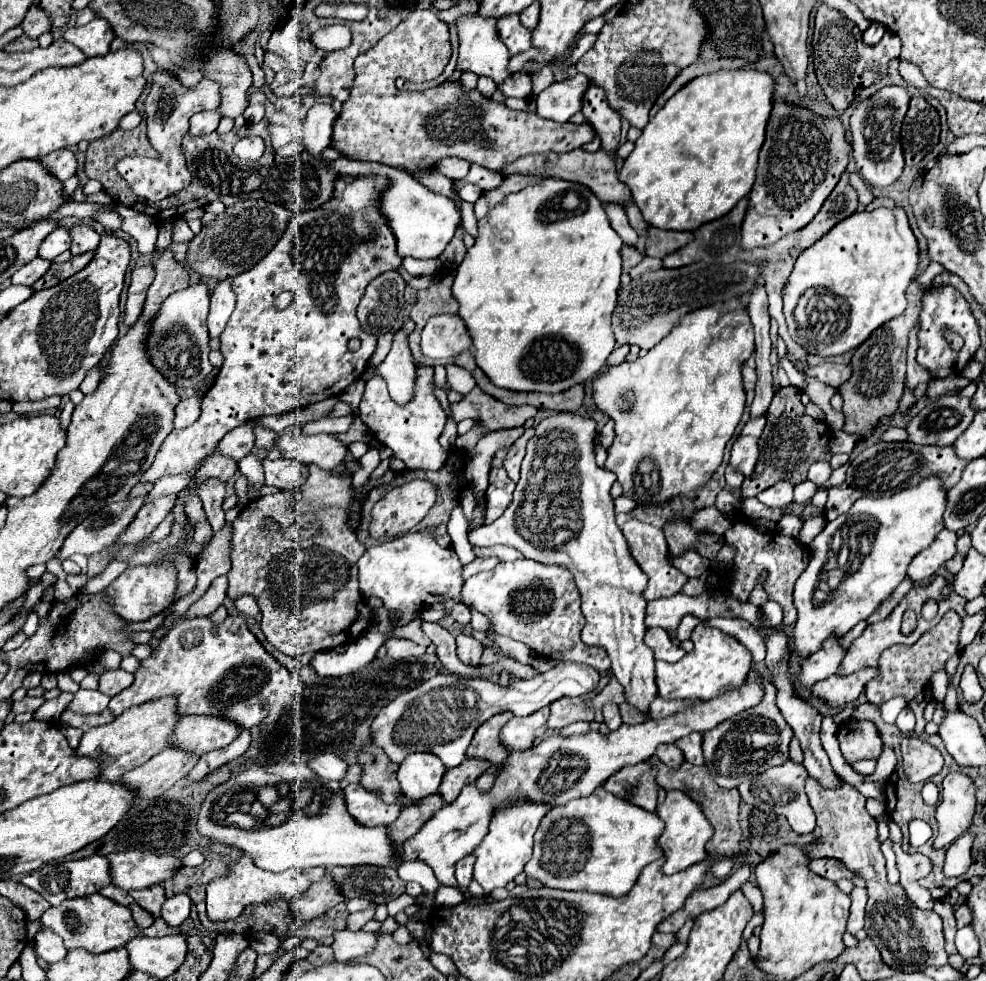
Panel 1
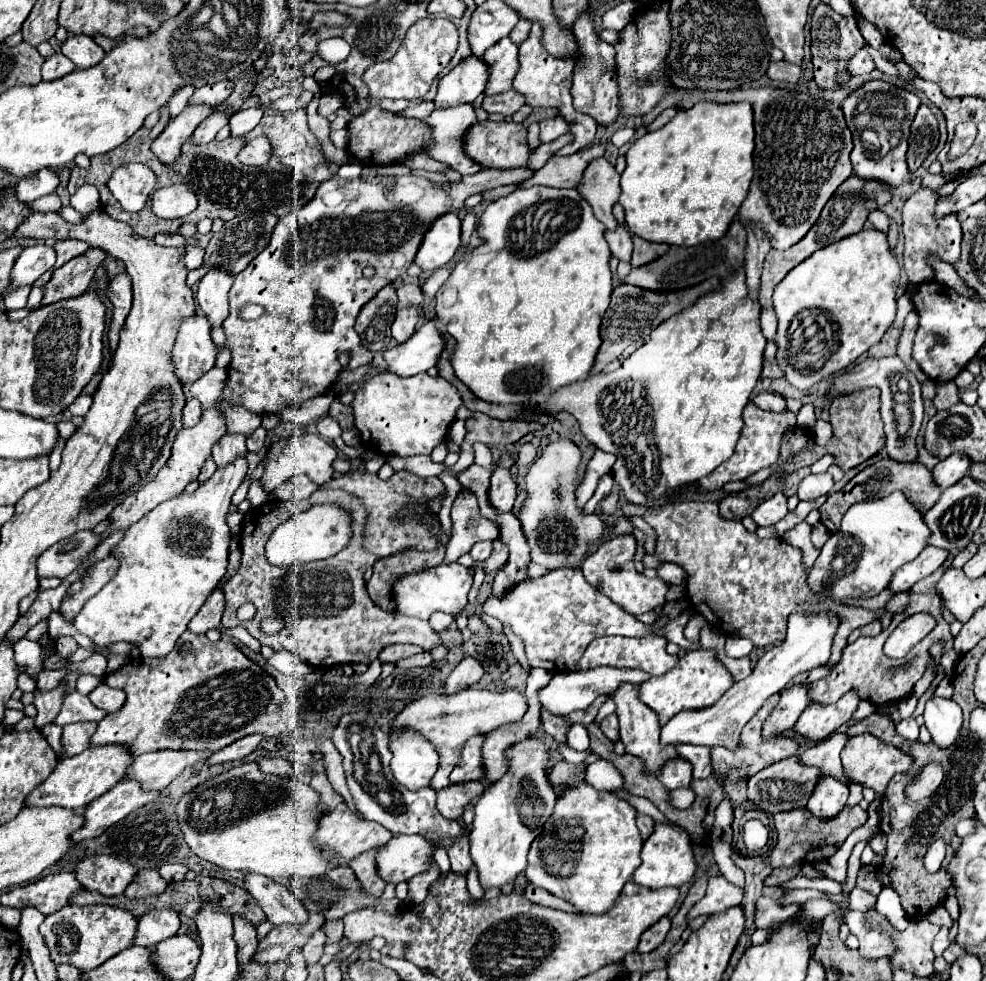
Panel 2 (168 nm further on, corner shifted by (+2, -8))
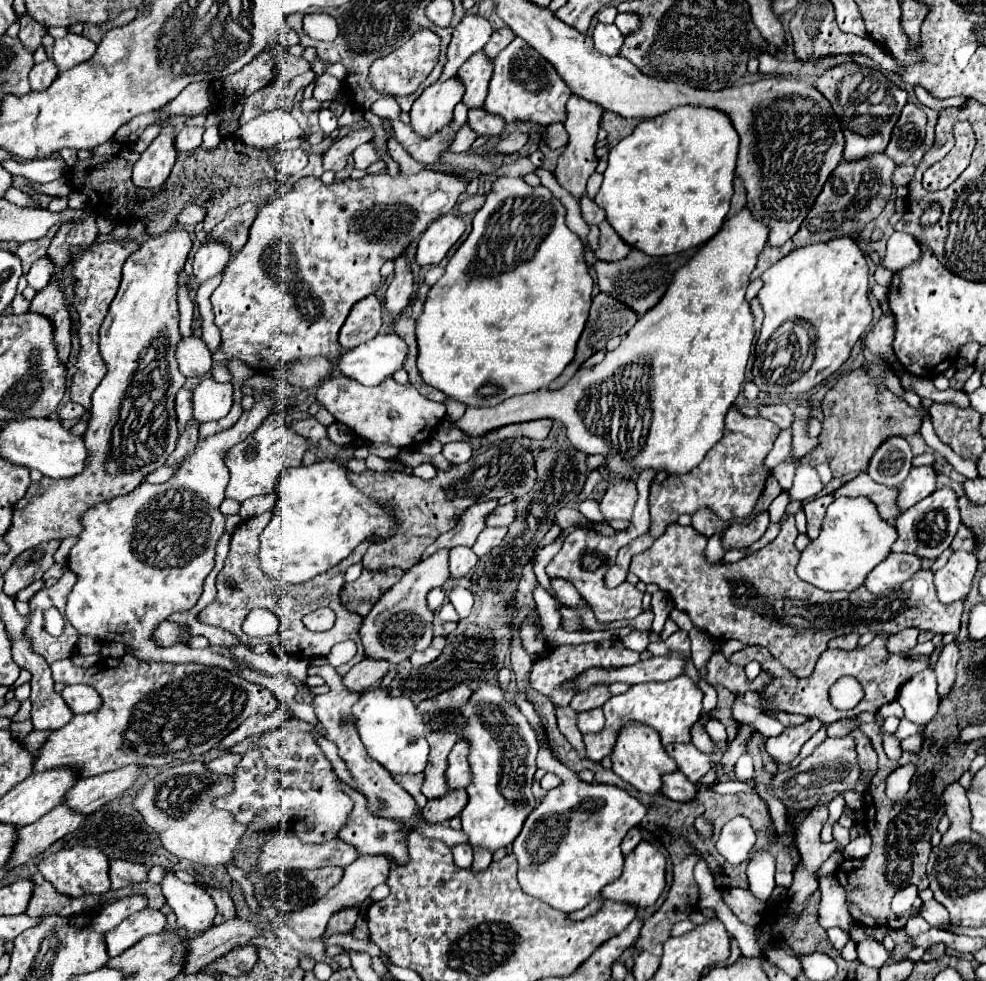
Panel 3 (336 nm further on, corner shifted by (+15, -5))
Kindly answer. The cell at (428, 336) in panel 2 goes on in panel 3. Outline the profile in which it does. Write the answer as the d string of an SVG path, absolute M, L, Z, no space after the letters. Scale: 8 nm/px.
M376 335L356 349L338 357L336 369L344 377L360 381L360 385L380 385L388 375L402 369L408 347L398 335Z

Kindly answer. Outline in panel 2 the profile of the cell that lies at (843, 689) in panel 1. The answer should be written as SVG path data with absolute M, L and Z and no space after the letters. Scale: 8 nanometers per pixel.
M847 692L835 704L809 704L799 716L795 732L815 742L823 740L853 718L859 702L861 698L857 696L857 692Z

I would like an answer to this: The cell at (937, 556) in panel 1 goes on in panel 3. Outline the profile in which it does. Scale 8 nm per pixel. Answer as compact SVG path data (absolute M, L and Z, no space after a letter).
M890 553L876 569L872 569L864 581L870 593L884 593L886 589L904 583L920 569L920 557L906 553Z

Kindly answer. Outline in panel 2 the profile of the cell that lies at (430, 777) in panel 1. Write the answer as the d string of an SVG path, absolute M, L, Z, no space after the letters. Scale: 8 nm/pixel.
M405 732L401 736L391 736L389 748L393 752L391 770L401 786L409 790L431 786L439 756L427 740L415 732Z

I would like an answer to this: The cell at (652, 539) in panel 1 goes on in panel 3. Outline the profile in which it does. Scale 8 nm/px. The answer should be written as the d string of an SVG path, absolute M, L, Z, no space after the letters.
M644 469L644 473L639 474L636 482L638 499L632 519L630 519L630 525L624 531L618 531L612 537L600 537L600 535L592 535L592 533L586 533L586 531L572 531L566 537L566 541L562 543L562 549L554 555L554 559L546 567L546 573L548 573L550 579L562 577L566 581L572 581L572 585L584 597L584 601L590 605L596 621L600 621L600 623L612 623L612 621L618 621L618 619L634 619L636 615L642 613L642 593L630 583L624 583L616 589L608 589L604 585L604 573L614 563L620 547L624 547L636 537L648 532L650 527L648 497L650 483L654 481L654 477L656 477L656 473L652 473L650 469Z

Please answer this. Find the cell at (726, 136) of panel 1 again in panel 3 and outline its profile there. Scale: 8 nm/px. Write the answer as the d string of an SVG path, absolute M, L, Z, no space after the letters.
M678 107L656 119L642 121L628 137L610 149L604 183L594 201L606 211L606 221L630 247L650 255L674 255L710 241L730 209L732 179L738 155L738 133L730 119L716 109Z

